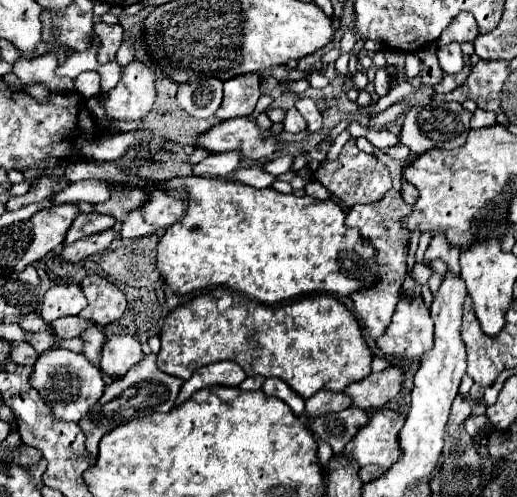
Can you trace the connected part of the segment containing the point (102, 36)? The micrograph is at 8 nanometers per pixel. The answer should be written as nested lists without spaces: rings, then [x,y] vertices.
[[[100,21],[100,23],[94,25],[94,33],[102,41],[102,47],[98,51],[98,63],[114,61],[116,51],[118,51],[118,47],[122,43],[124,29],[120,25],[106,25],[106,23]]]

